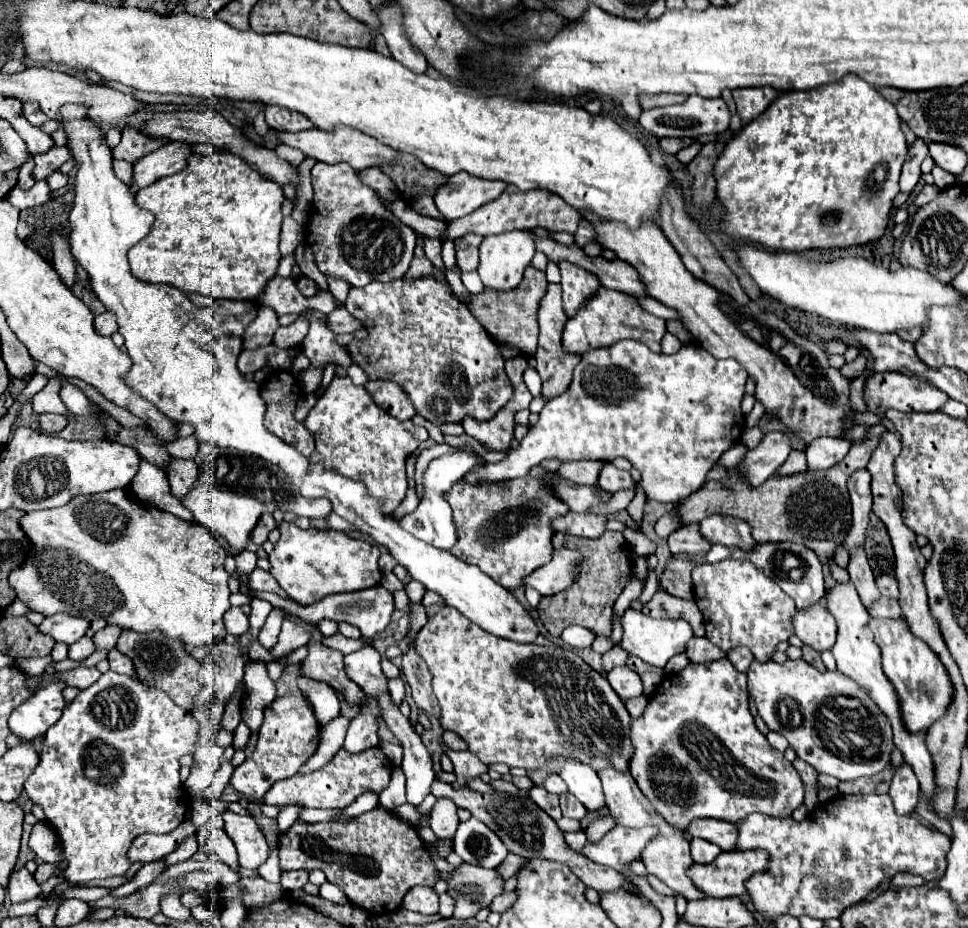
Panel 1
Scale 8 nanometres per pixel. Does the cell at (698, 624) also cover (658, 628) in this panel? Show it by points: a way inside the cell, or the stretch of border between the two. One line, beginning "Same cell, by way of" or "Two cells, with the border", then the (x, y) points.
Two cells, with the border (643, 611), (646, 615), (649, 615), (653, 618), (681, 619), (687, 621), (690, 624), (690, 627), (692, 628), (693, 634), (695, 636)

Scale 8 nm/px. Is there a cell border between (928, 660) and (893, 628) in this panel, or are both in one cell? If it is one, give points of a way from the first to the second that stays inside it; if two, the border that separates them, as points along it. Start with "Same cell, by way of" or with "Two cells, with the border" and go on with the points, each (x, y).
Same cell, by way of (917, 665)

